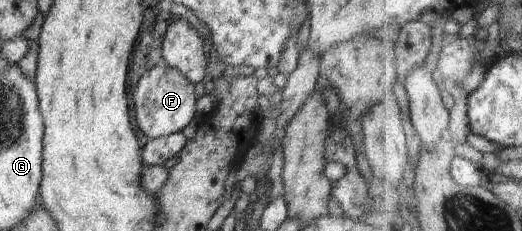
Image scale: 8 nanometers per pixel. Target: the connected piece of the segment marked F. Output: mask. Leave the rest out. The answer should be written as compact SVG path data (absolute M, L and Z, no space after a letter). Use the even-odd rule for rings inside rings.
M166 64L155 66L145 72L137 86L135 94L131 94L133 108L135 108L135 120L139 130L148 139L159 139L171 134L183 131L196 117L195 85L179 73L179 70L168 67Z

